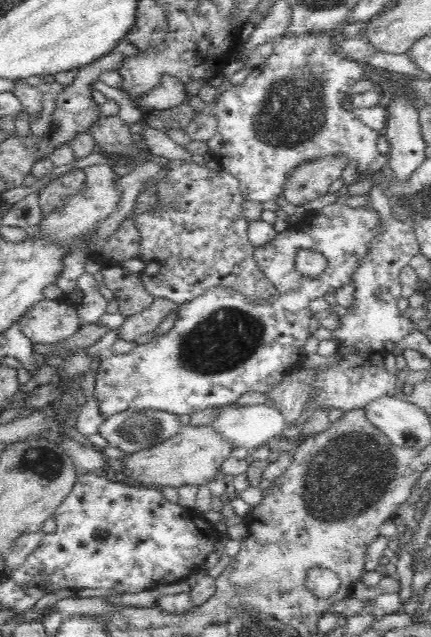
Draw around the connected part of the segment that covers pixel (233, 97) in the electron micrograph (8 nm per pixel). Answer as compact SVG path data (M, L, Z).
M347 20L335 29L319 29L317 32L290 33L276 44L265 62L253 67L251 73L241 85L224 86L211 106L211 113L218 119L215 135L207 141L212 159L227 173L239 180L239 185L247 201L271 201L283 194L289 172L305 161L318 160L322 156L345 154L349 164L356 165L363 177L387 173L387 156L377 150L377 138L383 132L371 129L357 117L355 111L345 109L343 101L353 96L351 87L367 77L367 65L347 59L341 51L335 49L335 43L341 39Z

